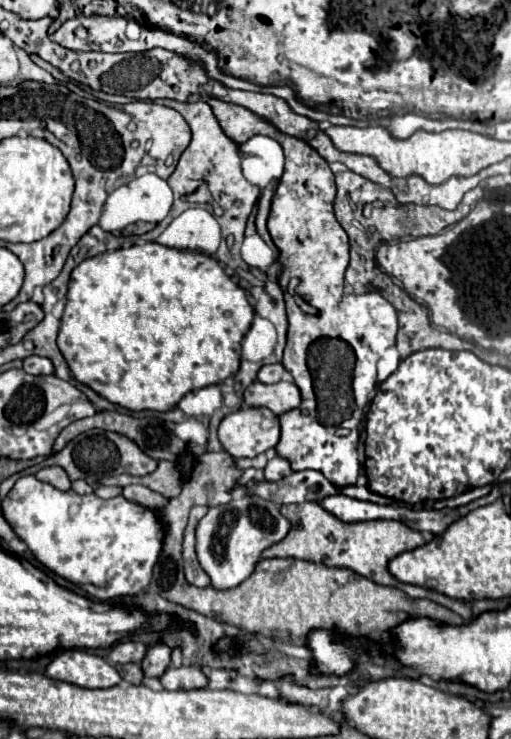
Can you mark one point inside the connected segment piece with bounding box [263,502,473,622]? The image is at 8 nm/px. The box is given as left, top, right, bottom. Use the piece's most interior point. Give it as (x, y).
(365, 547)

